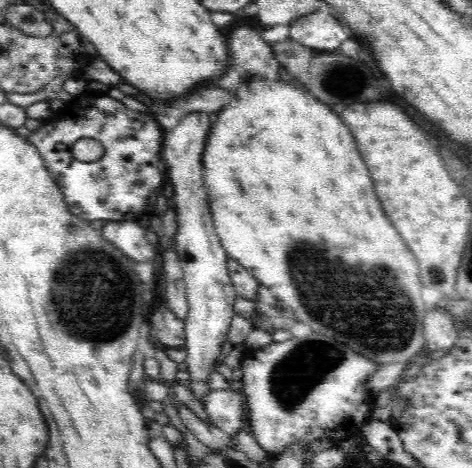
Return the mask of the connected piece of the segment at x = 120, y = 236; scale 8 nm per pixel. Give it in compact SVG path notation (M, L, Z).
M138 220L105 221L100 233L104 235L104 239L122 250L134 262L153 263L156 260L156 254L160 252L160 246L154 246L146 239L145 230Z

